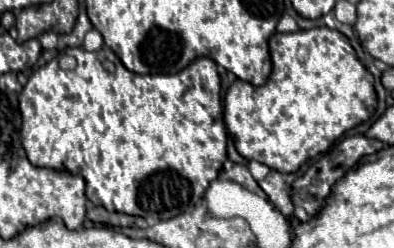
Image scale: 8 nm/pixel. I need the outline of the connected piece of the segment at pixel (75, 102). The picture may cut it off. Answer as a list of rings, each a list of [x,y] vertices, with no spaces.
[[[75,47],[75,49],[67,49],[67,55],[73,55],[77,59],[75,71],[63,71],[59,67],[57,59],[53,59],[47,65],[39,67],[29,77],[27,85],[23,87],[23,91],[19,95],[19,111],[23,117],[21,143],[27,153],[27,159],[35,167],[69,169],[71,173],[81,175],[85,179],[87,199],[91,203],[101,205],[109,211],[139,215],[149,225],[155,225],[157,221],[163,221],[163,219],[171,219],[171,217],[183,213],[185,209],[199,205],[209,183],[219,177],[219,171],[227,159],[227,129],[223,123],[223,107],[221,107],[221,79],[219,79],[215,61],[211,61],[209,57],[199,57],[189,67],[185,67],[183,71],[179,71],[175,75],[139,75],[139,73],[129,73],[129,69],[125,69],[125,65],[119,61],[119,57],[109,47],[103,47],[99,51],[85,51],[81,47]]]

